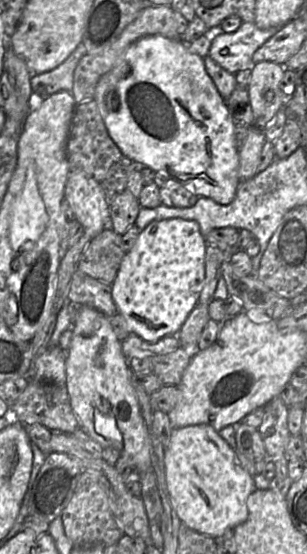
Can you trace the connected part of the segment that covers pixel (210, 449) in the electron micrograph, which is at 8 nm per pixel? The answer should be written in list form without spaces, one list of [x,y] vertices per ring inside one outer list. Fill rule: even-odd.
[[[197,424],[173,428],[169,444],[164,448],[166,483],[170,503],[187,527],[215,538],[227,528],[234,528],[248,516],[246,501],[256,489],[253,476],[239,464],[234,450],[210,425]]]

